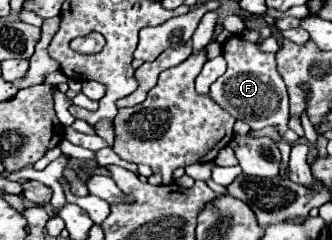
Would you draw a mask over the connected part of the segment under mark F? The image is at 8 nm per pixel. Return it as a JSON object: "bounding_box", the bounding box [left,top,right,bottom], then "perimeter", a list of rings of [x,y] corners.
{"bounding_box":[210,34,298,142],"perimeter":[[[236,34],[224,42],[224,58],[228,62],[228,70],[210,86],[210,96],[222,108],[230,110],[230,114],[248,122],[252,130],[276,126],[286,142],[296,142],[298,136],[288,128],[288,90],[282,76],[276,70],[274,54],[260,52],[258,44],[246,42],[242,36]]]}

